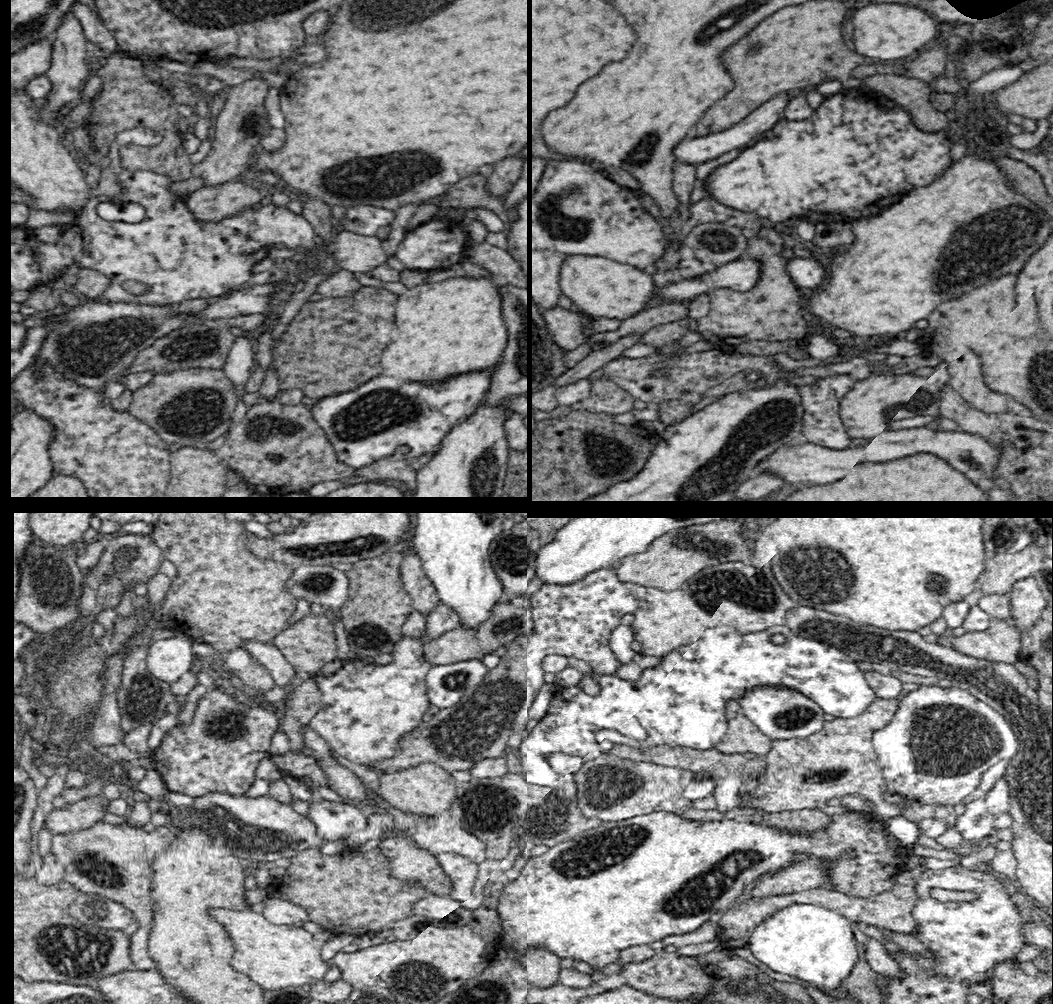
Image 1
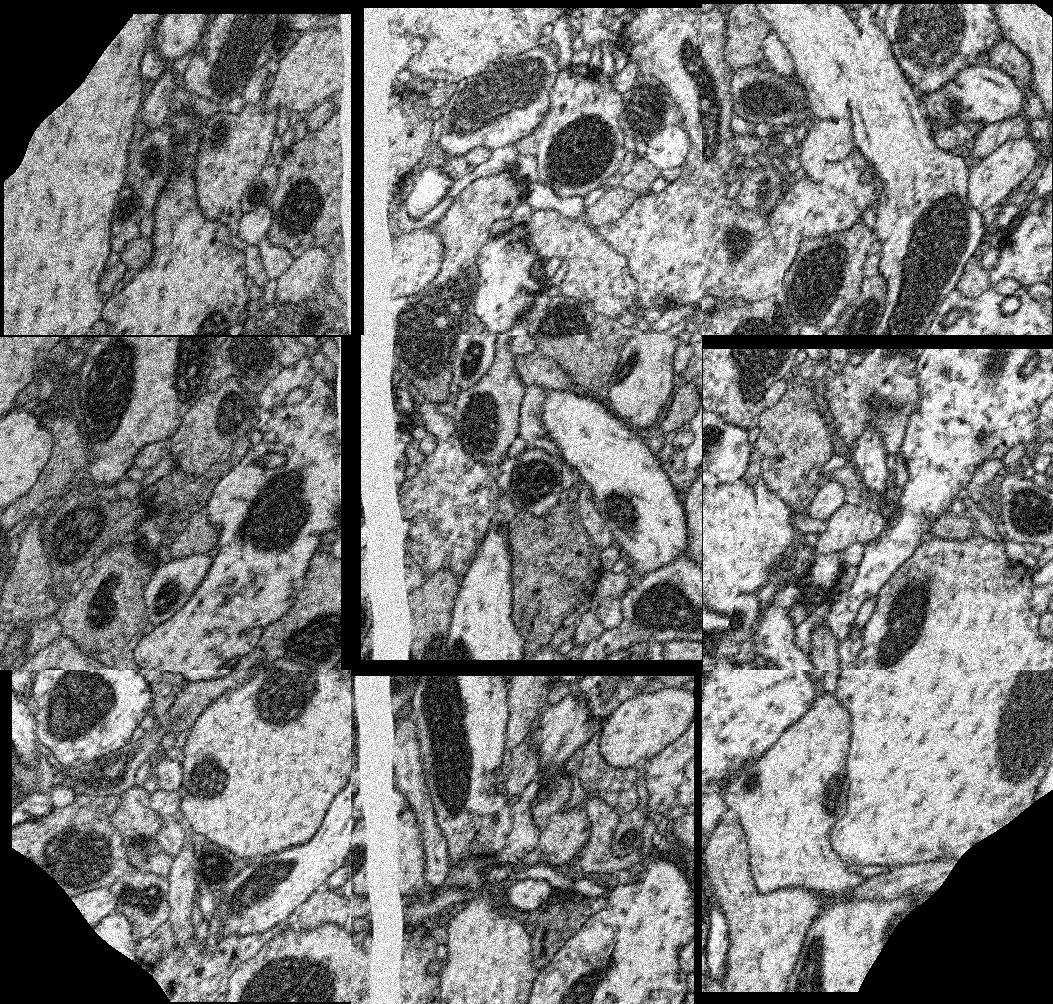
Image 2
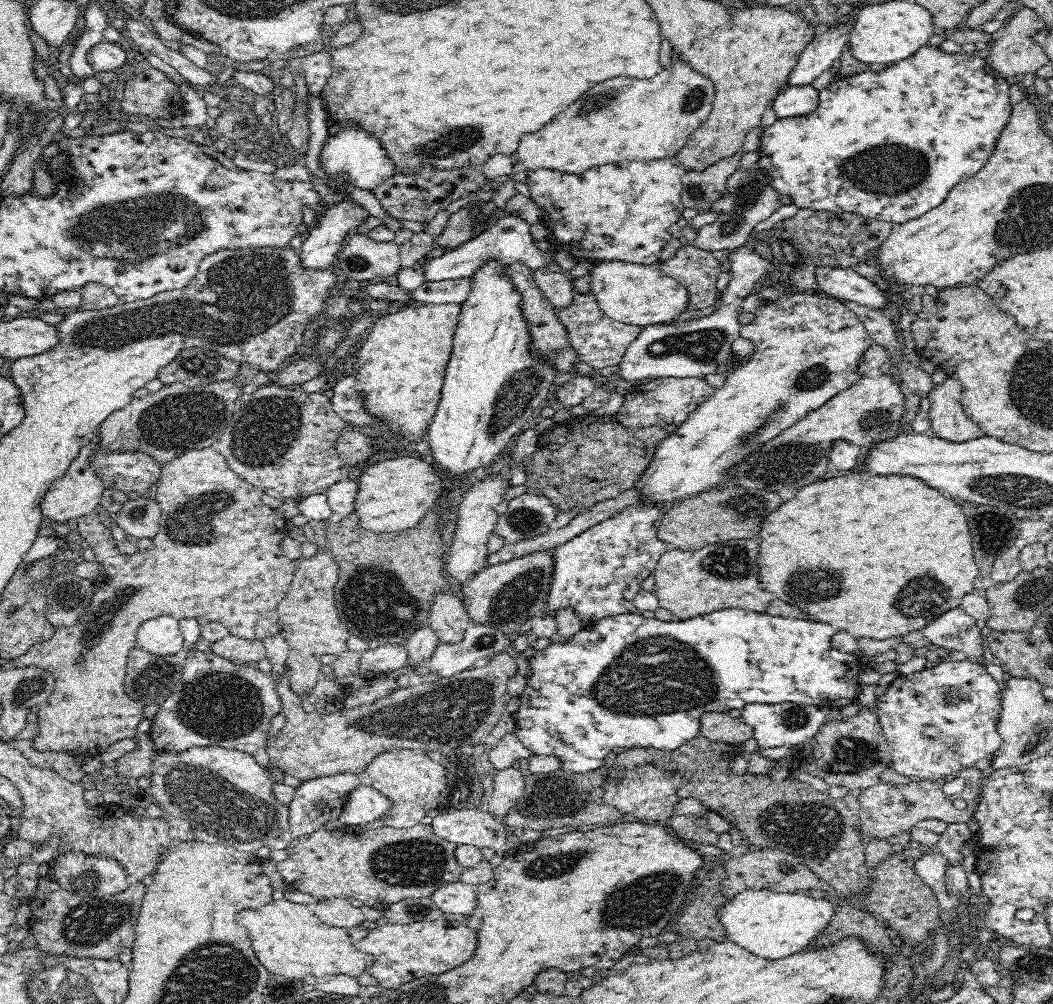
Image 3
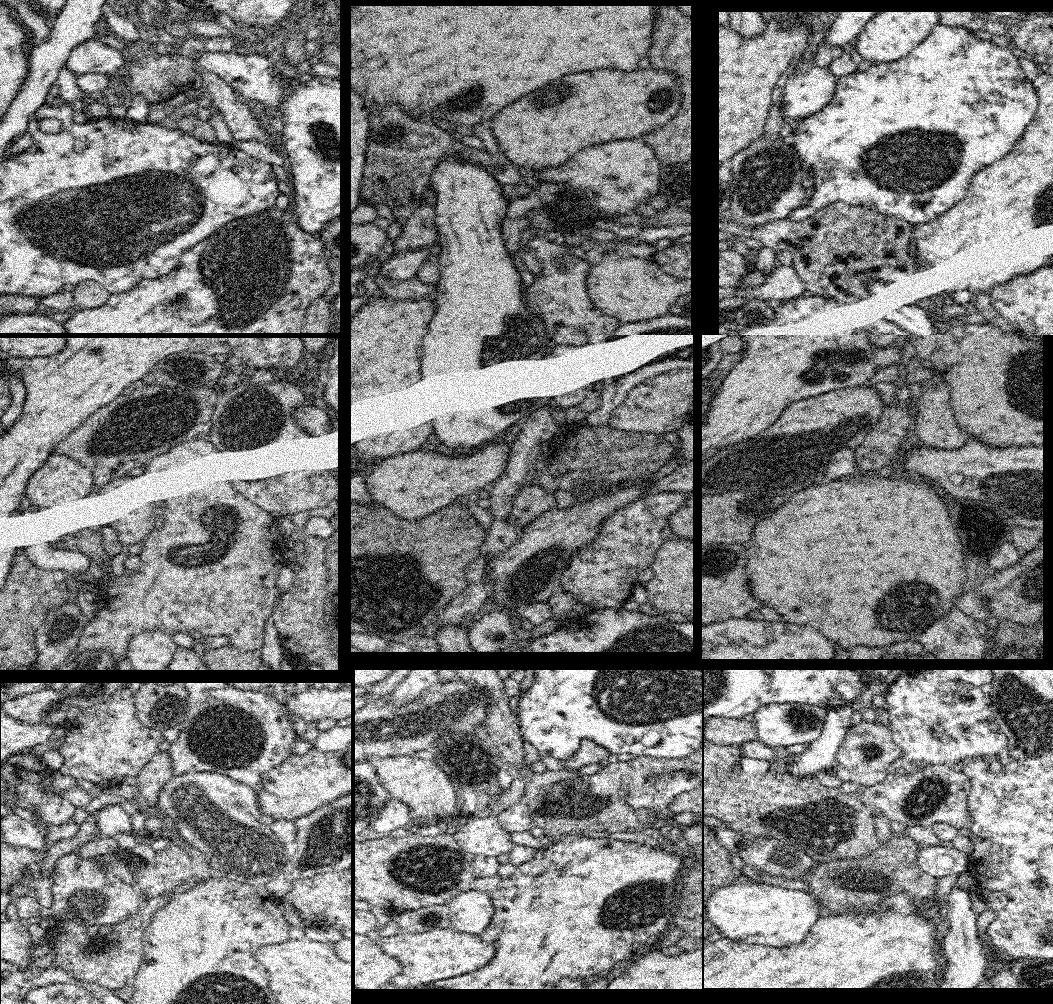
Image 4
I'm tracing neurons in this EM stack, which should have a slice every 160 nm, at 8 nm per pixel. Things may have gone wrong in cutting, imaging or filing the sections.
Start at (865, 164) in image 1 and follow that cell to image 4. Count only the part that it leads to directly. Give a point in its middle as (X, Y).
(905, 138)

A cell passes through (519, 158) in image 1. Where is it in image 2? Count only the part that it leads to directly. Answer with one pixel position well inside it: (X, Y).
(823, 657)

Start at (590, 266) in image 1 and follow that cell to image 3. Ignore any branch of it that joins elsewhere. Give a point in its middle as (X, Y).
(638, 294)

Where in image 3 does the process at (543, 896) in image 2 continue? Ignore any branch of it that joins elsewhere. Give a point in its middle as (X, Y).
(841, 283)

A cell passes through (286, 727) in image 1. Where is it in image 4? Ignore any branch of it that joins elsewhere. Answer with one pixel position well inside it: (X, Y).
(300, 616)

